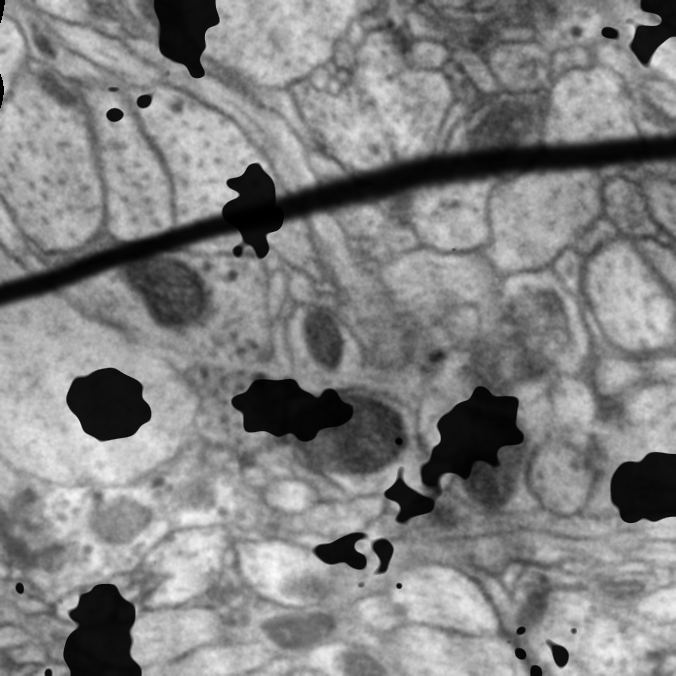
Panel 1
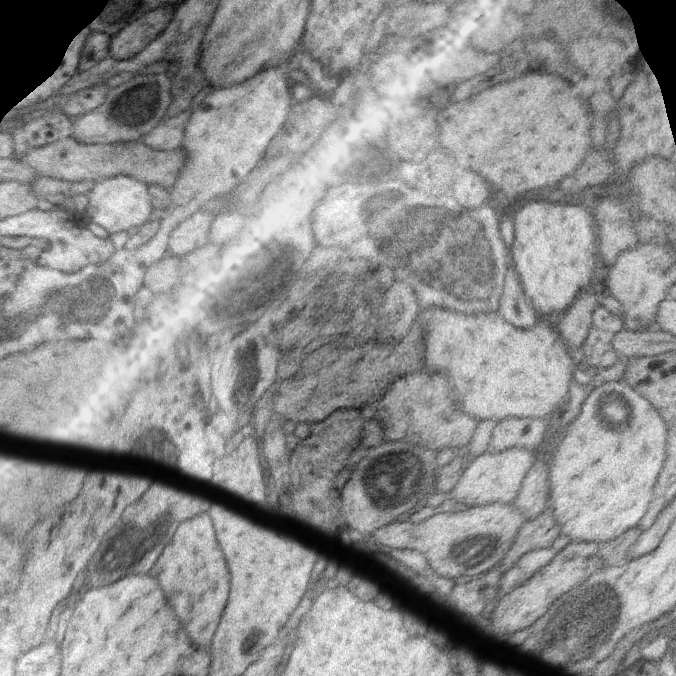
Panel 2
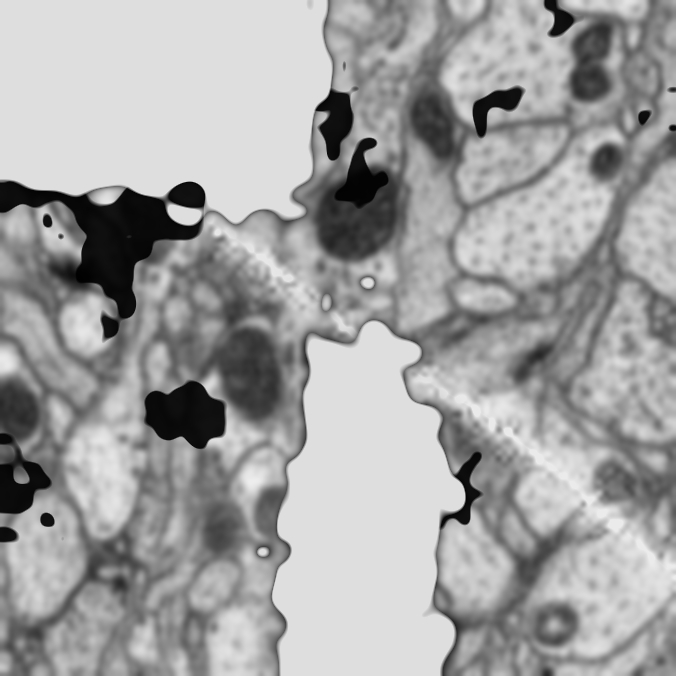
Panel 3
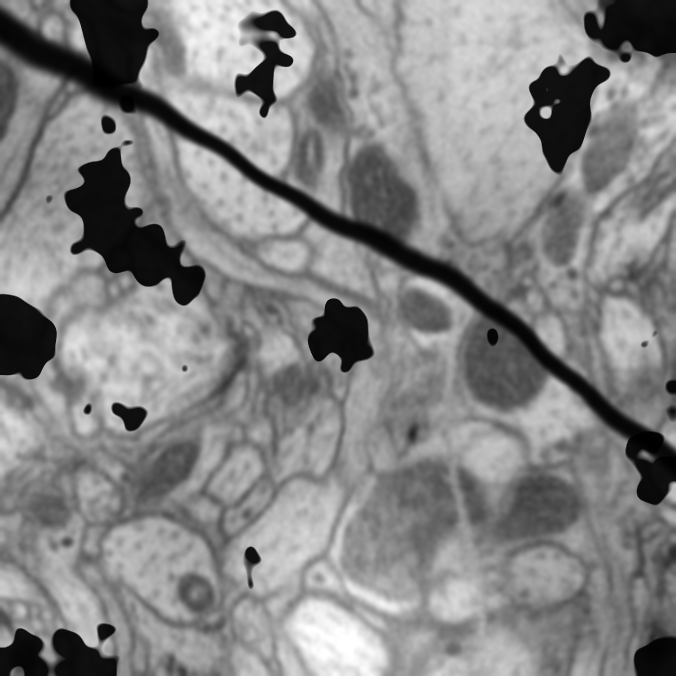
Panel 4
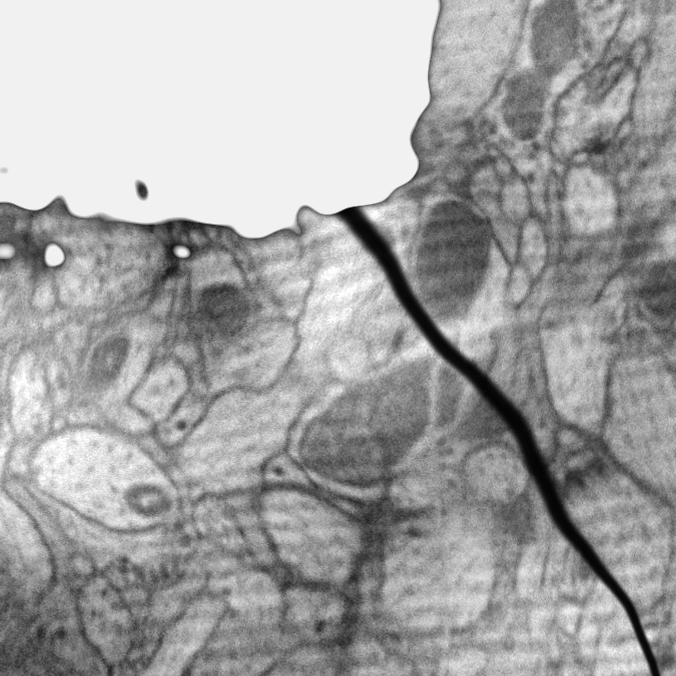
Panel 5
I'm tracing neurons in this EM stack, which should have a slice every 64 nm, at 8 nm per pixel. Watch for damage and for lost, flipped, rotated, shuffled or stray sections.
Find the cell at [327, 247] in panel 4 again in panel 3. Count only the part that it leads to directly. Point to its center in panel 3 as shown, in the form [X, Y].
[432, 137]

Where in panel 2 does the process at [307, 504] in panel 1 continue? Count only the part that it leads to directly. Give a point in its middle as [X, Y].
[160, 273]

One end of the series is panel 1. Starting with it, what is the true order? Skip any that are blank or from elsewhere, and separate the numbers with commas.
1, 4, 5, 2, 3

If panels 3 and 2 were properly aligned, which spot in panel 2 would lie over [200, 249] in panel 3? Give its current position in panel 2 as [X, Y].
[124, 332]

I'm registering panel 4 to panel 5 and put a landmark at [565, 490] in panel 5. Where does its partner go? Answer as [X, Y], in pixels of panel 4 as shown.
[668, 561]

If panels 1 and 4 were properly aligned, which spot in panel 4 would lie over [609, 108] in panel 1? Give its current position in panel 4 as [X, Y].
[129, 573]

